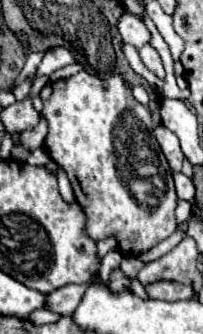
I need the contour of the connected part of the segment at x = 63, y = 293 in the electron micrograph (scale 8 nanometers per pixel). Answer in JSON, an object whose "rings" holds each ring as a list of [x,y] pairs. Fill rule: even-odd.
{"rings":[[[84,282],[82,286],[70,284],[54,290],[52,294],[48,294],[48,308],[62,316],[74,314],[74,310],[78,308],[78,302],[82,302],[82,294],[86,292],[86,286],[90,286],[90,282]]]}

